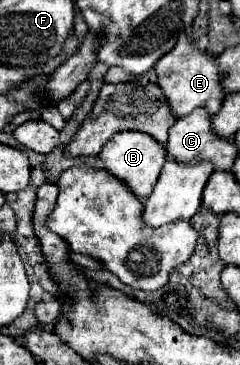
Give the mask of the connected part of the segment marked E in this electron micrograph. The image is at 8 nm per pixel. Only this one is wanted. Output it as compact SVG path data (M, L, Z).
M186 34L178 38L178 44L174 50L170 50L160 62L154 66L158 72L158 86L164 90L168 104L172 106L172 112L176 116L186 116L194 108L206 108L210 114L216 114L224 100L222 90L222 72L216 64L216 56L212 56L206 50L200 50L196 42L192 42Z

